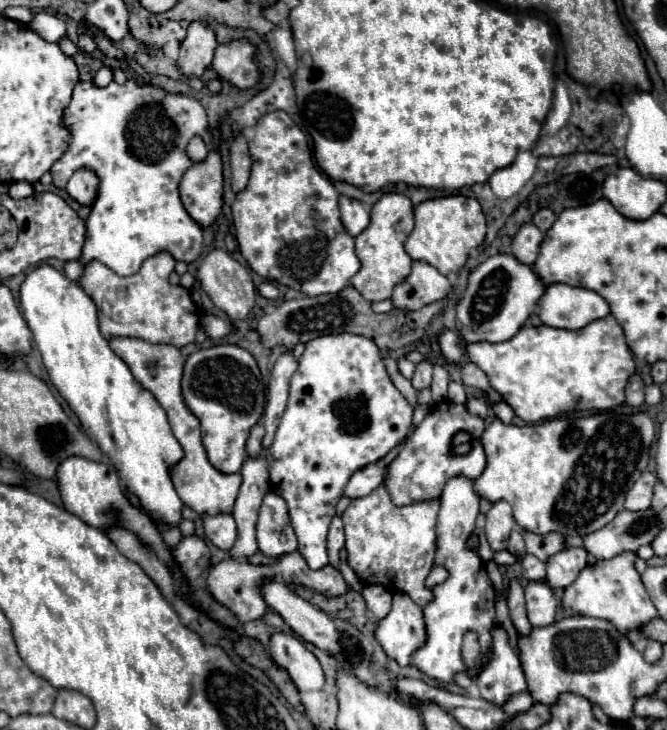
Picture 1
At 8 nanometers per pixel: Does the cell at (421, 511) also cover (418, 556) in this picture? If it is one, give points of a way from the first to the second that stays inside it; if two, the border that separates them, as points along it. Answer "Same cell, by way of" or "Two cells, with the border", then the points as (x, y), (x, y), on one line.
Same cell, by way of (423, 534)

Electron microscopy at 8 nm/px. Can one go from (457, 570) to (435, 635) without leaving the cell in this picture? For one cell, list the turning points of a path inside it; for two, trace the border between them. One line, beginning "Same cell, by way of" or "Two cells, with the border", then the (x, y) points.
Same cell, by way of (446, 626)

